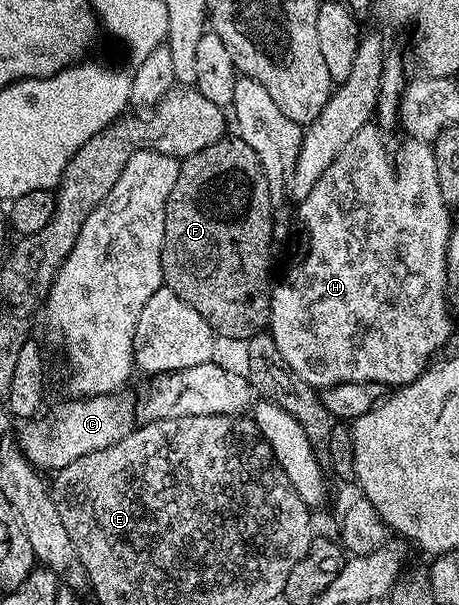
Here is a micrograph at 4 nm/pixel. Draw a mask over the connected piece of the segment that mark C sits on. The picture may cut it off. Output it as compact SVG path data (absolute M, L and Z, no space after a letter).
M122 395L88 396L75 401L60 416L52 420L36 419L24 423L23 433L17 437L18 447L30 464L39 470L67 468L69 462L97 450L119 444L133 430L131 424L131 404L122 400Z

